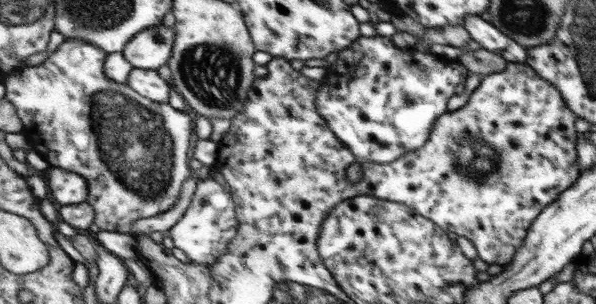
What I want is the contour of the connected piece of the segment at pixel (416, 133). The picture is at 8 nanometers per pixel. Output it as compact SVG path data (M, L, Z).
M377 34L360 37L353 46L340 52L337 61L329 67L331 74L321 81L318 108L324 118L335 127L335 133L355 151L357 161L392 163L407 152L420 148L429 139L435 119L448 111L447 102L457 85L461 85L469 71L458 61L443 61L432 53L412 48L398 48L391 37Z

